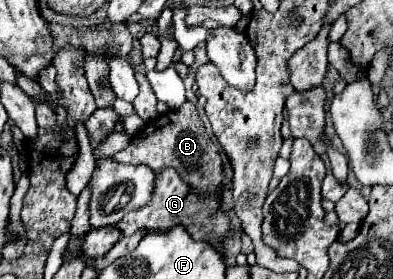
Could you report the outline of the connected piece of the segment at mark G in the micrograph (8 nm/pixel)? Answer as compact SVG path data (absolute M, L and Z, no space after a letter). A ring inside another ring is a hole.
M164 167L156 173L150 201L140 209L130 211L126 217L122 217L122 221L116 223L122 237L130 237L140 229L146 229L148 233L166 233L176 225L182 225L186 231L190 231L194 239L216 245L224 243L236 231L230 223L230 217L224 213L222 197L218 193L202 195L198 189L192 189L188 183L184 183L172 167Z

